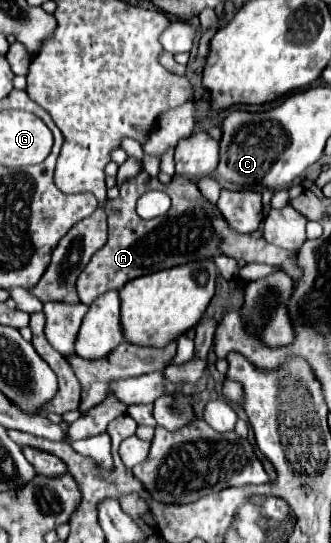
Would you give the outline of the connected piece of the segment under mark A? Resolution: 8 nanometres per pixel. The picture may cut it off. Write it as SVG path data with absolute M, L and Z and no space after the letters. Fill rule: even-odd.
M141 171L137 177L129 179L129 183L129 187L121 187L121 195L117 199L107 201L109 241L91 257L91 261L77 279L77 293L81 303L91 305L99 295L113 289L119 291L125 283L129 283L135 277L175 267L181 263L215 257L219 253L225 253L233 259L245 259L247 263L255 261L273 267L283 267L285 273L289 273L293 279L301 279L301 267L297 267L295 253L265 243L261 231L253 231L247 235L239 235L237 231L233 231L219 213L219 209L201 195L193 181L173 175L171 183L163 185L159 183L159 179L151 179L145 171ZM145 191L167 193L173 201L171 209L163 217L143 221L135 213L135 203Z

